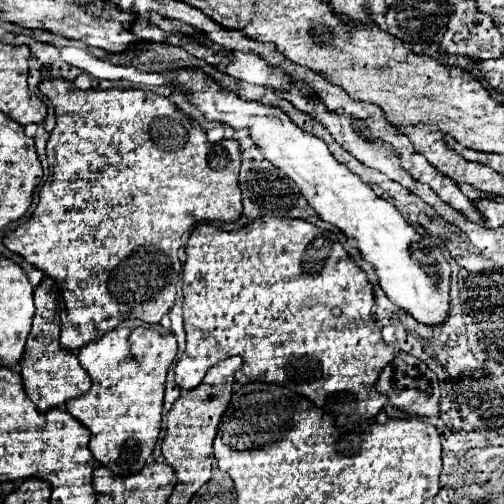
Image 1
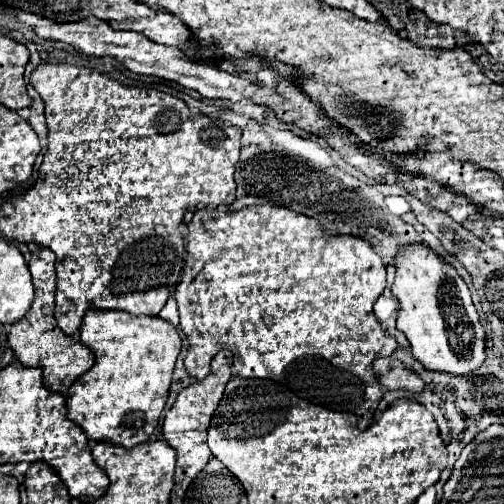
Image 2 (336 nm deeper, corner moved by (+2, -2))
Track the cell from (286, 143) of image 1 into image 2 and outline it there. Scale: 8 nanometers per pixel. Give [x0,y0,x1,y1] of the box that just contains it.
[393,245,485,375]

